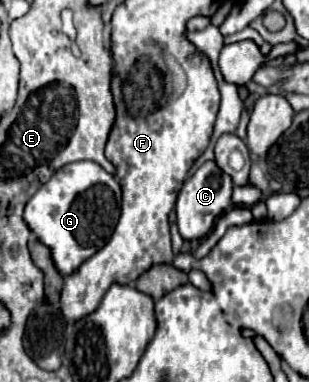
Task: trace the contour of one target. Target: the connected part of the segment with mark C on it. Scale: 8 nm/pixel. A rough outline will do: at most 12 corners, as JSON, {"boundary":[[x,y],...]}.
{"boundary":[[204,162],[176,200],[184,240],[200,240],[232,206],[232,178]]}

